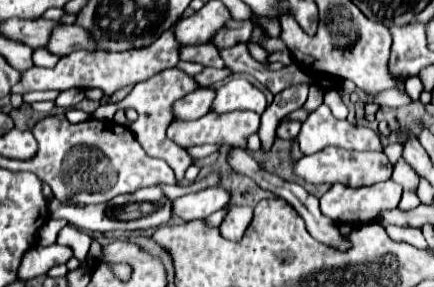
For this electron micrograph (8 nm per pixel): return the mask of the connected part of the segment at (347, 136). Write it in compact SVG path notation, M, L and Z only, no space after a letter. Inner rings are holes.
M319 106L301 126L297 136L303 154L315 154L327 146L345 150L381 150L381 136L367 127L337 120L327 106Z

